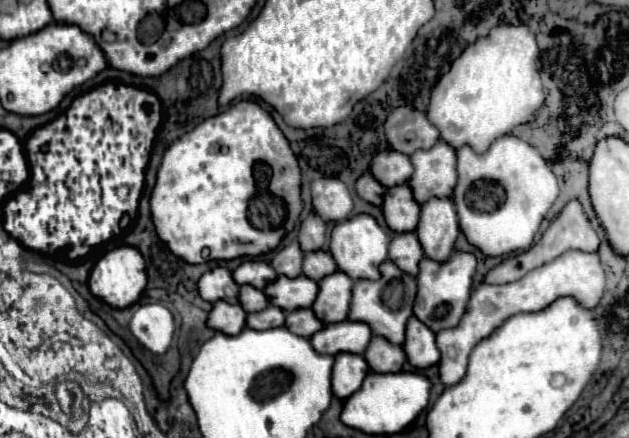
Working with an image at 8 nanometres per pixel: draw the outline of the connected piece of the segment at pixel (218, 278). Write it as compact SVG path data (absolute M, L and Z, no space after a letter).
M213 267L199 279L199 295L211 303L219 299L227 303L237 303L239 285L233 281L231 271L227 271L225 267Z

